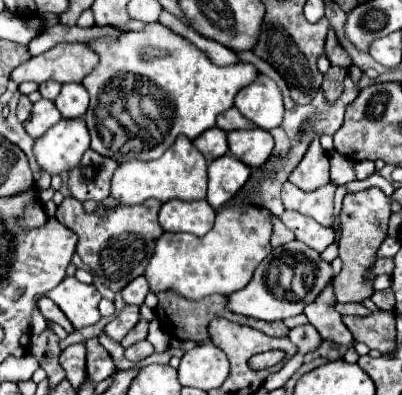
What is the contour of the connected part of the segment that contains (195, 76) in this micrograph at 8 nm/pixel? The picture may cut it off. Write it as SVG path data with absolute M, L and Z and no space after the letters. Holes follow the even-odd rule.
M160 22L146 24L144 30L138 32L126 32L120 36L100 36L86 42L100 58L98 66L84 76L82 86L90 92L90 106L84 116L90 136L92 136L92 150L96 150L102 156L108 156L116 162L128 162L128 160L156 160L162 152L166 152L174 140L184 134L186 138L194 140L208 128L216 126L216 116L234 104L234 96L240 88L248 86L256 76L258 70L248 64L240 62L234 66L216 66L212 64L204 52L200 52L192 42L186 38L174 34ZM144 46L156 46L160 50L166 50L168 56L154 60L154 62L142 62L140 50ZM124 130L124 144L122 140L116 142L116 136L122 136Z

